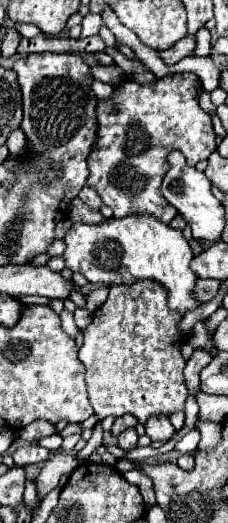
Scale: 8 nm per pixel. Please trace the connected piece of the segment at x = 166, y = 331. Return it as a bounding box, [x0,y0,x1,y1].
[79,282,187,424]

